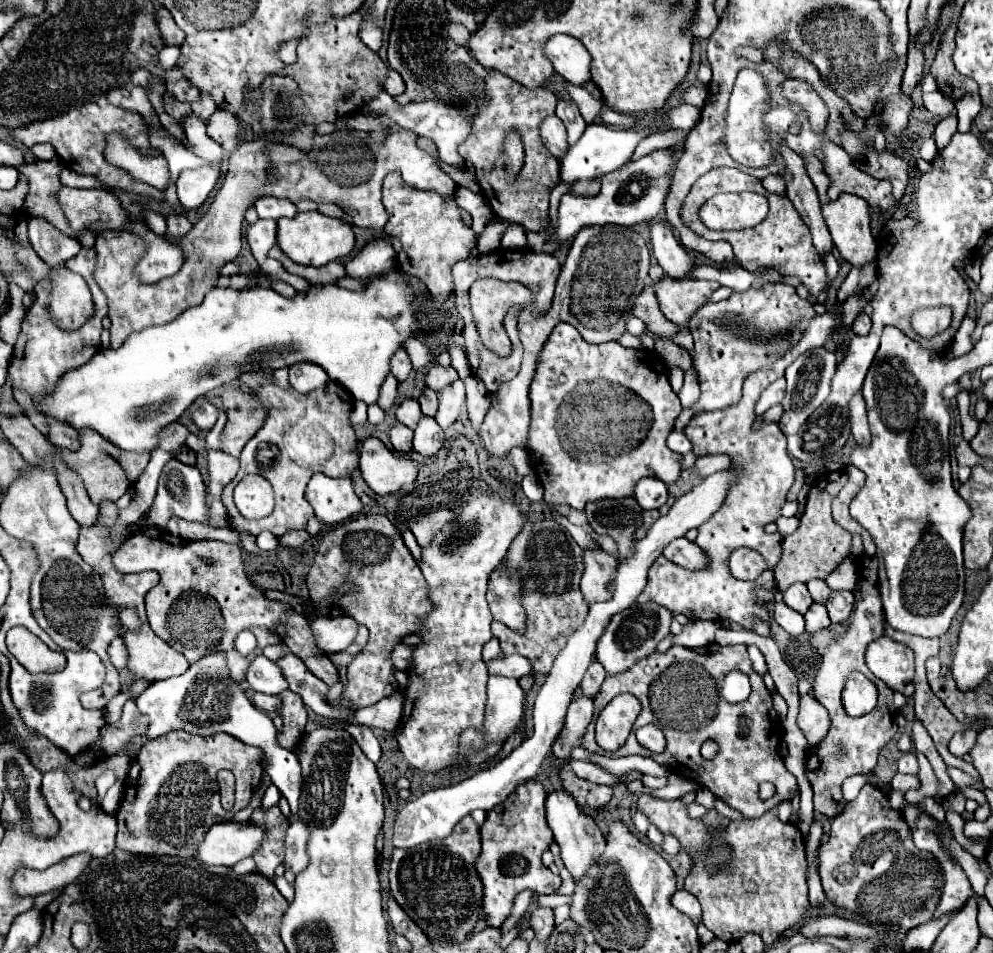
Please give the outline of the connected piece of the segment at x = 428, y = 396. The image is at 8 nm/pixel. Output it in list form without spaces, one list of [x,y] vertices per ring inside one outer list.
[[[426,388],[422,392],[422,396],[418,398],[418,402],[420,402],[420,408],[422,408],[422,414],[424,416],[430,416],[430,418],[436,416],[436,412],[438,412],[438,398],[436,398],[436,392],[434,390]]]

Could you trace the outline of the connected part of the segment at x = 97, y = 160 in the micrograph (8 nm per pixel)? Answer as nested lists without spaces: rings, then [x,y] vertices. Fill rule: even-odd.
[[[82,104],[78,108],[72,108],[70,112],[62,114],[62,116],[54,116],[54,118],[48,118],[48,120],[42,120],[42,122],[34,122],[26,128],[18,128],[14,130],[14,136],[26,144],[26,146],[34,146],[38,142],[48,142],[54,146],[58,158],[62,160],[64,166],[72,168],[74,172],[82,172],[82,174],[92,174],[96,176],[102,184],[110,186],[110,188],[120,188],[120,190],[132,190],[136,194],[146,194],[150,198],[156,198],[156,200],[164,200],[164,192],[148,186],[148,184],[142,184],[142,182],[136,182],[136,180],[130,180],[130,176],[126,176],[124,170],[112,166],[112,164],[106,164],[106,158],[104,158],[104,142],[106,142],[106,136],[108,134],[126,134],[126,138],[130,140],[130,144],[134,148],[138,148],[142,154],[146,156],[160,156],[158,150],[154,150],[150,144],[148,144],[148,126],[144,122],[144,118],[138,114],[138,112],[130,112],[130,110],[124,110],[120,106],[112,106],[112,104]]]

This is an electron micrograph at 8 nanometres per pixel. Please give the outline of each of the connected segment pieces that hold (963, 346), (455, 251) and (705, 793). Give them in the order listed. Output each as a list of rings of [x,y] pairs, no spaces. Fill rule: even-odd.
[[[972,318],[962,320],[962,324],[960,324],[960,328],[958,328],[958,332],[956,332],[954,340],[952,340],[952,354],[954,356],[964,356],[964,354],[968,354],[972,350],[970,336],[974,332],[974,326],[976,326],[976,322]]]
[[[392,172],[384,178],[384,206],[388,210],[388,222],[384,232],[390,238],[402,242],[402,252],[398,254],[398,266],[402,272],[416,276],[426,284],[434,300],[444,302],[452,290],[452,266],[458,260],[466,260],[478,242],[474,230],[462,222],[462,210],[456,204],[456,196],[438,196],[436,192],[420,192],[402,182],[399,172]],[[444,200],[444,204],[442,204]]]
[[[700,788],[698,794],[696,794],[696,802],[702,804],[702,806],[706,806],[708,810],[712,810],[714,808],[714,802],[716,802],[716,796],[708,788]]]

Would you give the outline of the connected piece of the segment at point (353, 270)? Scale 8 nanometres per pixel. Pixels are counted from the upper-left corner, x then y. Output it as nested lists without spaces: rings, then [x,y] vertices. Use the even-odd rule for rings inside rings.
[[[388,236],[370,240],[364,248],[346,262],[346,274],[358,280],[370,280],[374,276],[386,274],[396,266],[396,252]]]

